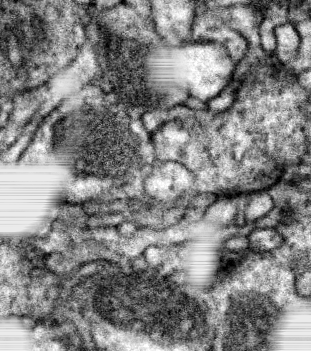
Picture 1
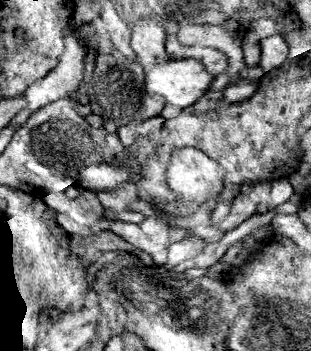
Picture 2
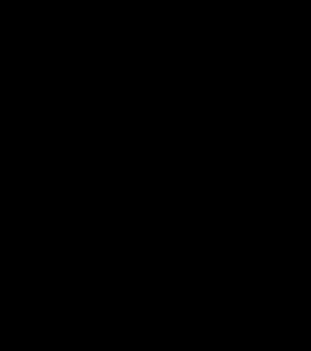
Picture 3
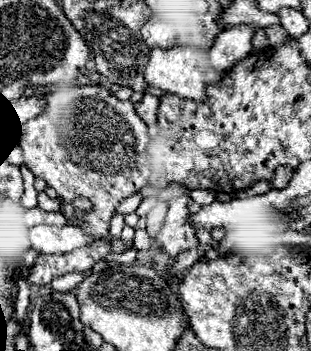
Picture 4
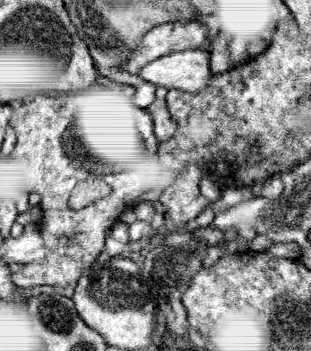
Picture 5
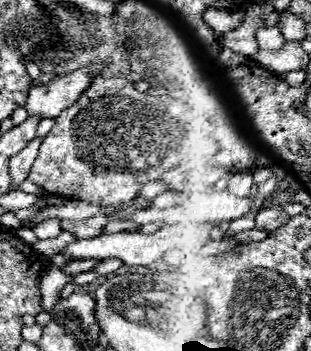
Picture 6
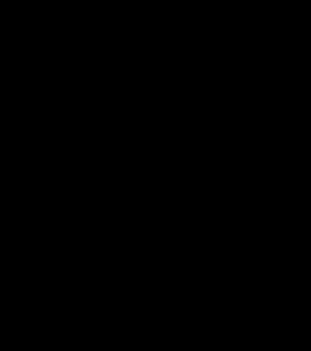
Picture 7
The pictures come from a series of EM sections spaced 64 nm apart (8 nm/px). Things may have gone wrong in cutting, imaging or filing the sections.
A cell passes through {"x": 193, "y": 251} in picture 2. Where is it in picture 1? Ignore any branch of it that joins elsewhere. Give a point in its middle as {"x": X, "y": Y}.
{"x": 155, "y": 256}

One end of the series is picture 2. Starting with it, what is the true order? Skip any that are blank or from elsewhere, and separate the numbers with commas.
2, 1, 6, 4, 5

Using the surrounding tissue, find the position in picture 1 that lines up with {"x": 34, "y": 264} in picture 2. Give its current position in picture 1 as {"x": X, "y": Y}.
{"x": 5, "y": 283}

